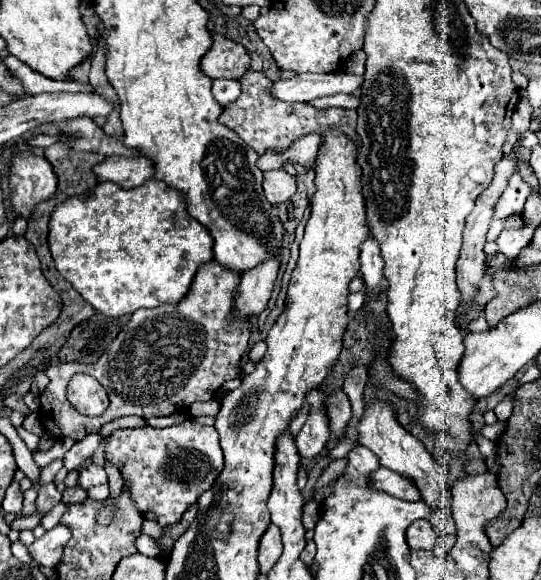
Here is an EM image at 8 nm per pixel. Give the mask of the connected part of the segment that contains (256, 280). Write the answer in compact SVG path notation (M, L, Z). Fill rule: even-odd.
M275 254L263 260L259 266L241 274L239 296L235 306L237 318L251 318L267 308L277 278L277 270L279 270L279 256Z

